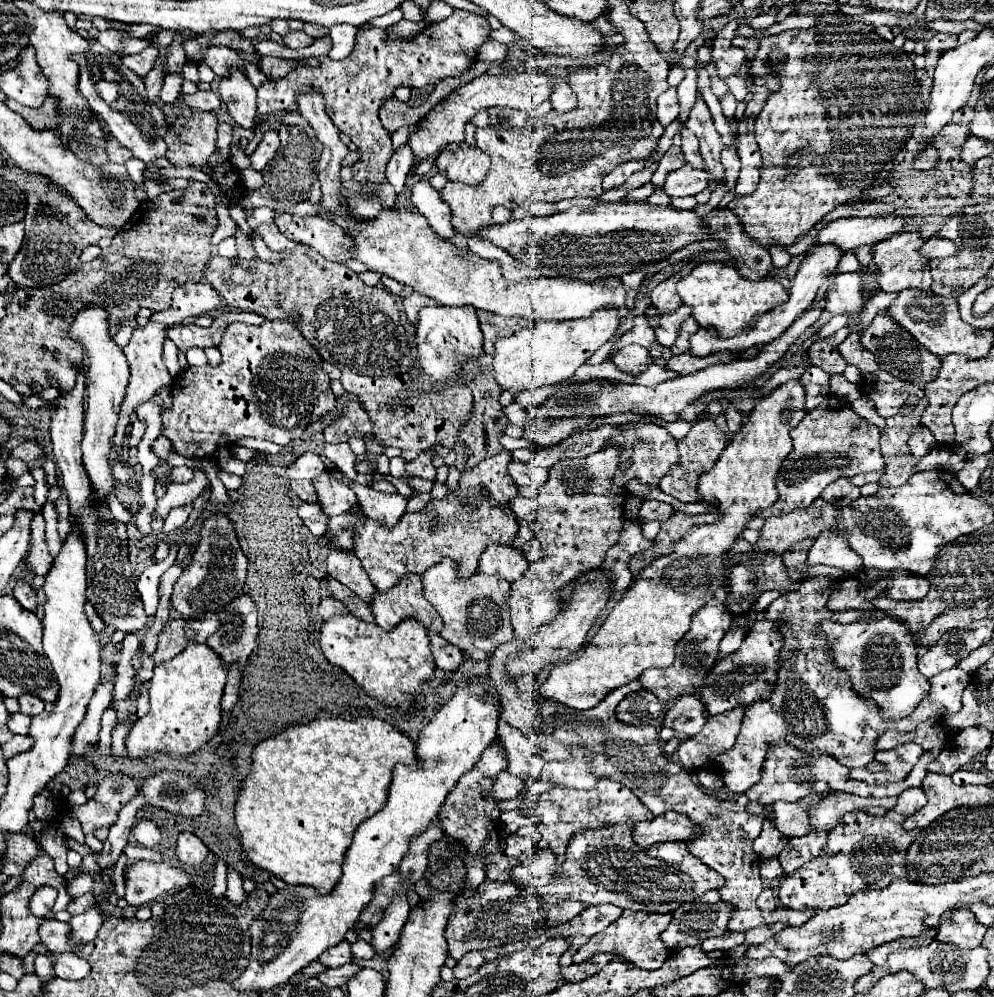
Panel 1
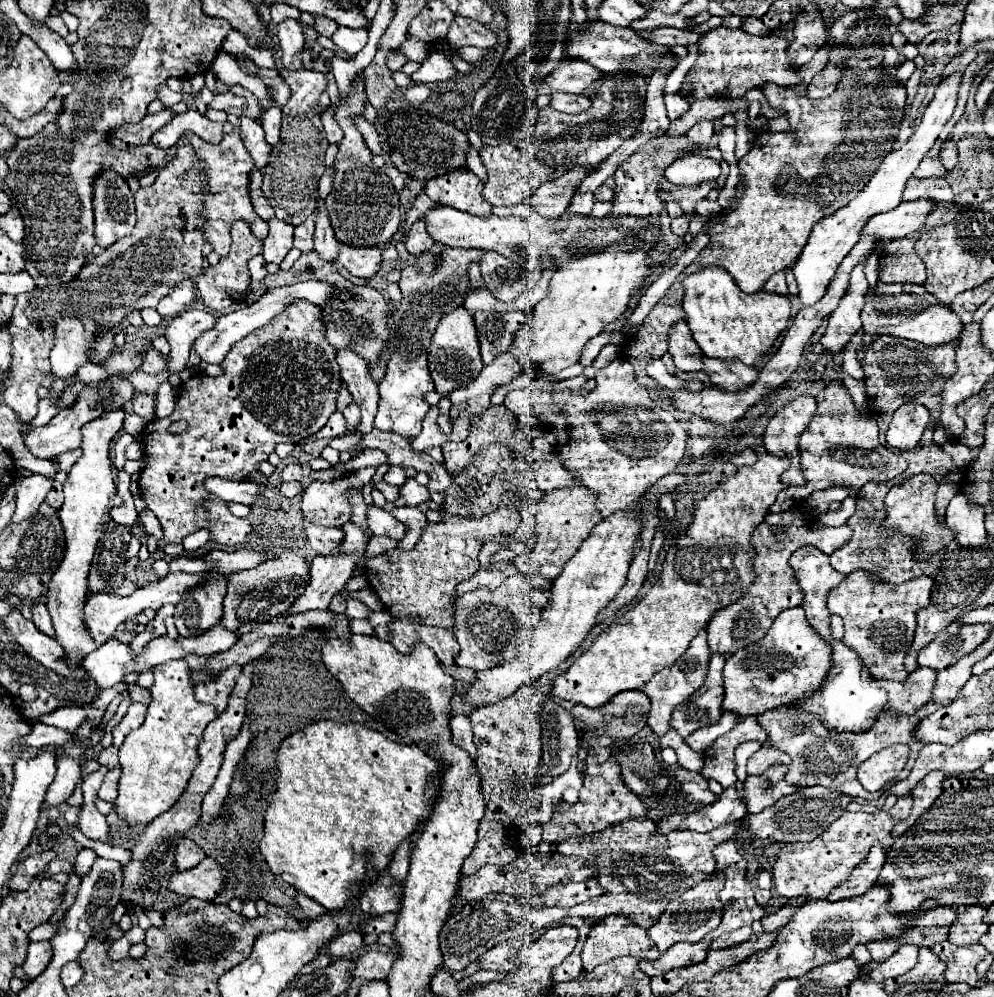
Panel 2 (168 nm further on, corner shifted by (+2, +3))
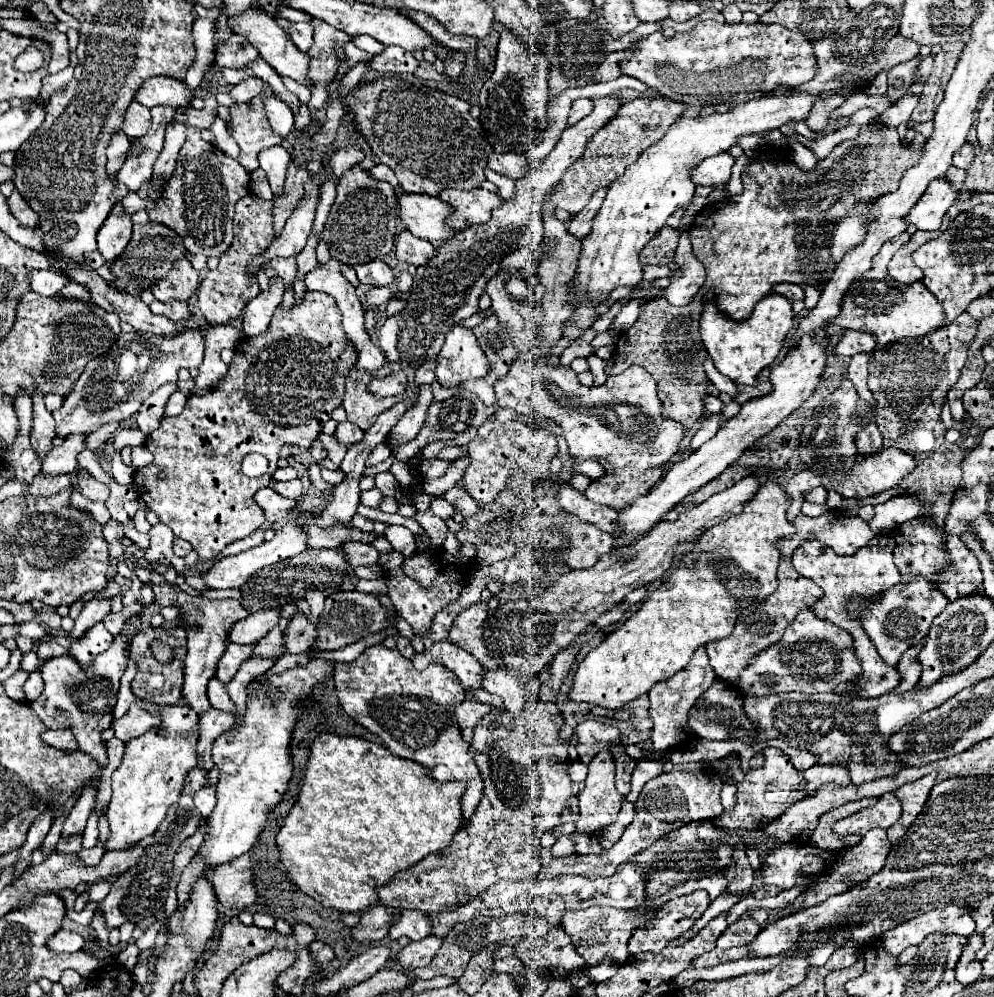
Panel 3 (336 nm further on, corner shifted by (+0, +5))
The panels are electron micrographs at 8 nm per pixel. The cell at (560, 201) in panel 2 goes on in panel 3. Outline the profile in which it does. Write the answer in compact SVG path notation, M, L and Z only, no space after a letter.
M666 97L658 99L634 99L622 105L622 109L616 113L612 121L608 121L586 145L586 153L582 159L578 159L562 177L562 189L554 193L552 203L558 209L566 209L570 213L580 213L594 191L608 189L624 171L628 165L632 165L654 141L660 141L670 125L682 117L686 111L686 105L670 101Z

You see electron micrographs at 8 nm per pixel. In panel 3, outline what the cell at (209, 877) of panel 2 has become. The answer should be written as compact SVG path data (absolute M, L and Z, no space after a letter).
M250 853L242 855L238 861L232 861L230 865L218 865L216 869L208 871L208 877L212 879L218 899L224 907L242 911L254 905L258 899L254 877L252 877Z

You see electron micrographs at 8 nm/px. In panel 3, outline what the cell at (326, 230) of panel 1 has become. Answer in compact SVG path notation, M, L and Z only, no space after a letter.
M370 261L370 263L366 263L366 265L358 265L356 273L358 273L360 283L370 285L370 287L392 285L394 279L396 279L394 271L392 271L386 263L382 263L382 261Z

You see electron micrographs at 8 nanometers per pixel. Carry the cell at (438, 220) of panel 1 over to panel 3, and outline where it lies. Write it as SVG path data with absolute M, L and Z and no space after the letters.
M402 231L396 237L394 255L396 255L398 261L420 267L420 265L424 265L426 261L430 261L434 257L434 247L432 247L430 241L422 241L422 239L414 237L410 231Z

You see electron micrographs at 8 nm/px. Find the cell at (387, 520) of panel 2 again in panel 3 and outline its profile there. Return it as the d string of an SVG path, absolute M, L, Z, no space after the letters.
M390 525L384 537L392 543L394 551L402 553L404 557L412 557L412 555L416 555L416 539L414 539L414 535L412 535L406 527Z

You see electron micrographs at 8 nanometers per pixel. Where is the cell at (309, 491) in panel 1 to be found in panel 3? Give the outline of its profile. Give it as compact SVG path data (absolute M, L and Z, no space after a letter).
M292 479L288 483L276 483L274 485L274 491L278 495L282 495L282 497L288 497L288 499L300 499L304 487L302 487L302 481L300 479Z

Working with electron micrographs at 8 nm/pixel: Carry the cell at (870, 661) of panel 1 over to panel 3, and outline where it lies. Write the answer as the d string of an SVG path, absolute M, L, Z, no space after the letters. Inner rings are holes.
M914 577L914 581L910 581L906 585L902 585L902 583L894 585L894 589L888 589L874 603L862 601L862 597L854 597L854 601L850 601L848 611L862 621L862 625L864 625L866 633L870 635L872 643L876 645L880 657L888 665L896 665L906 649L910 649L912 645L918 645L928 635L932 619L938 613L942 613L942 609L946 609L946 605L948 605L948 601L938 589L934 589L924 577ZM860 607L870 607L870 609L862 611Z

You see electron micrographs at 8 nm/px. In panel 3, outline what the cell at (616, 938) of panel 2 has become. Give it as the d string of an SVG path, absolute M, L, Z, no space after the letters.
M604 961L602 965L596 965L594 969L588 969L586 973L588 973L594 981L606 981L606 979L610 979L612 975L616 975L616 971L618 971L618 965L612 965L610 961Z

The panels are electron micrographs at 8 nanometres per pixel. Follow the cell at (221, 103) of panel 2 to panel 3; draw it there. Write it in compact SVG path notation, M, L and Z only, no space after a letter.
M248 77L248 79L244 79L242 83L234 85L234 89L230 91L230 97L232 97L236 103L246 103L246 101L250 101L252 97L260 95L264 87L266 87L266 83L264 83L262 79L258 79L258 77Z

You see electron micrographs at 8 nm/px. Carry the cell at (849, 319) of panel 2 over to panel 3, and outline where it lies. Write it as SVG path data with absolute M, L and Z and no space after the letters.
M846 331L842 341L834 347L834 353L852 357L856 353L870 353L874 351L874 347L876 347L876 339L872 335L860 331Z

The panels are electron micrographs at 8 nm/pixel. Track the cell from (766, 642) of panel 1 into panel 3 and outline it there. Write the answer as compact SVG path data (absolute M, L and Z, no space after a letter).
M806 609L798 613L780 643L762 651L740 673L738 685L742 693L754 693L758 697L782 691L798 691L804 695L856 691L856 681L862 677L862 665L854 655L854 639L848 631L818 619L812 609Z

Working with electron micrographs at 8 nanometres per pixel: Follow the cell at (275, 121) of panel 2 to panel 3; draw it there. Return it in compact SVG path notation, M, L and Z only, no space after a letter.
M274 95L264 99L264 111L266 117L274 129L274 133L278 133L280 137L286 137L290 133L290 129L294 127L294 115L288 109L286 103L282 103L280 99L276 99Z

